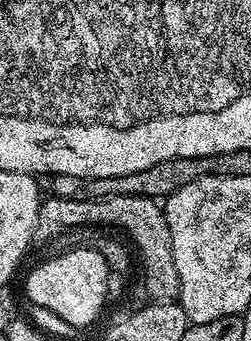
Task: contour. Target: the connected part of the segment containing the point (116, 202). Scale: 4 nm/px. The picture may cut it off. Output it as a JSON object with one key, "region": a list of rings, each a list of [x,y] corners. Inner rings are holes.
{"region":[[[50,194],[48,197],[42,198],[41,204],[39,205],[39,217],[35,221],[33,238],[38,244],[41,242],[41,245],[45,245],[48,244],[49,240],[59,237],[63,233],[74,231],[76,227],[87,227],[90,225],[104,225],[106,228],[122,227],[122,229],[125,230],[131,238],[133,238],[134,244],[132,243],[132,246],[135,248],[135,251],[135,246],[137,246],[137,251],[139,254],[141,254],[141,267],[143,270],[145,270],[145,291],[147,294],[149,294],[148,298],[153,301],[173,301],[177,299],[177,294],[179,293],[179,272],[175,270],[175,257],[171,253],[171,233],[167,229],[167,217],[165,216],[162,204],[158,202],[156,198],[150,197],[148,195],[109,195],[105,199],[87,199],[84,197],[80,199],[68,199],[67,197],[59,197],[58,195]]]}

